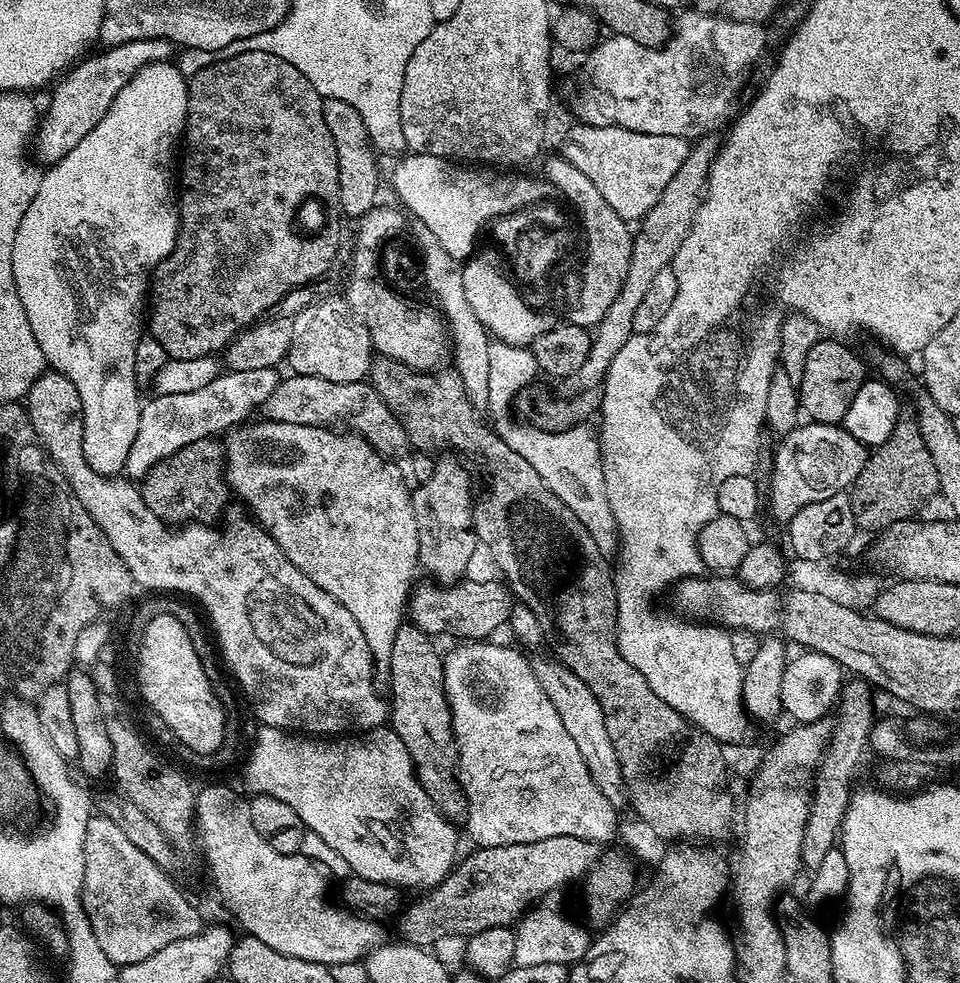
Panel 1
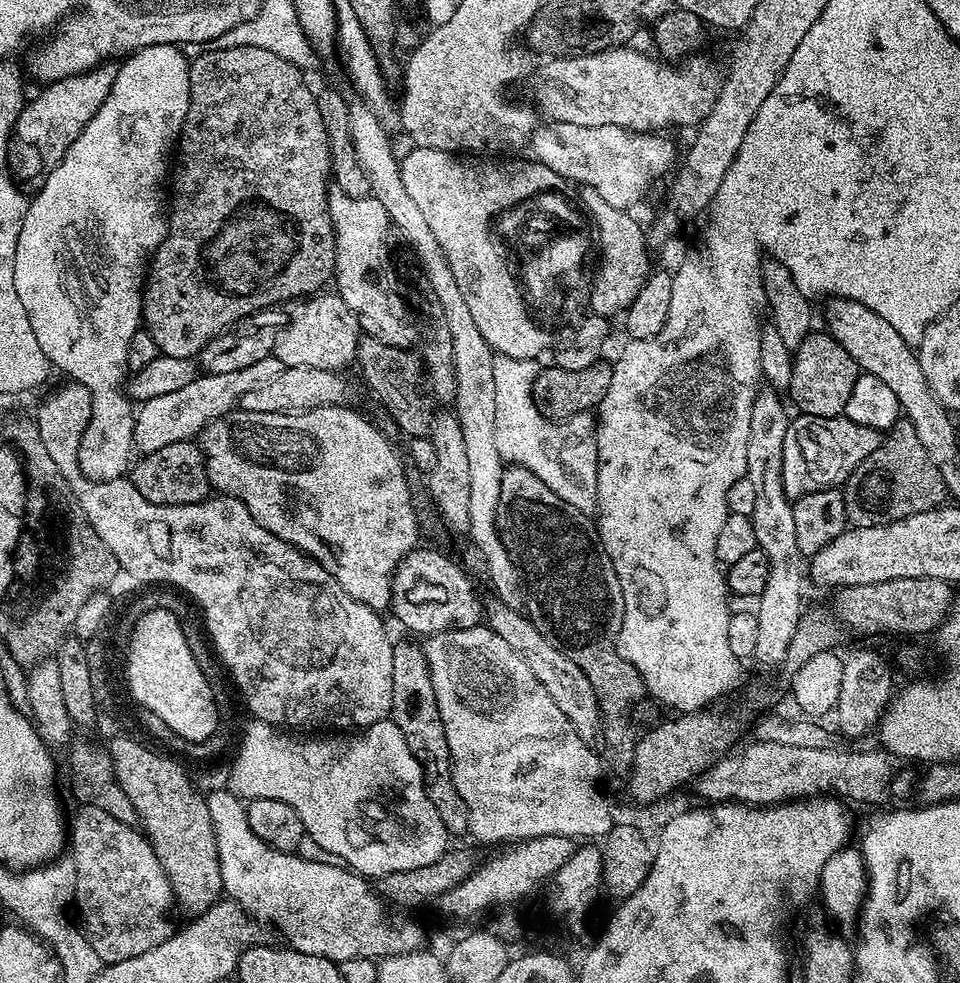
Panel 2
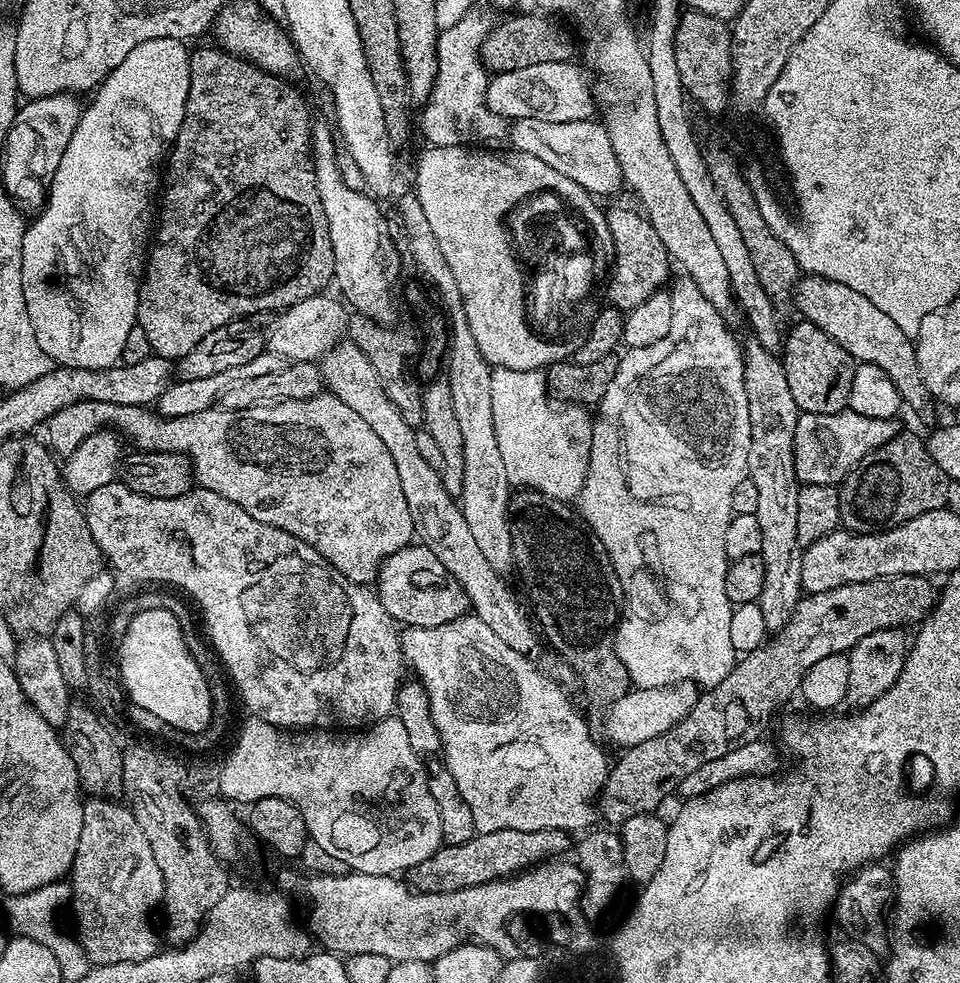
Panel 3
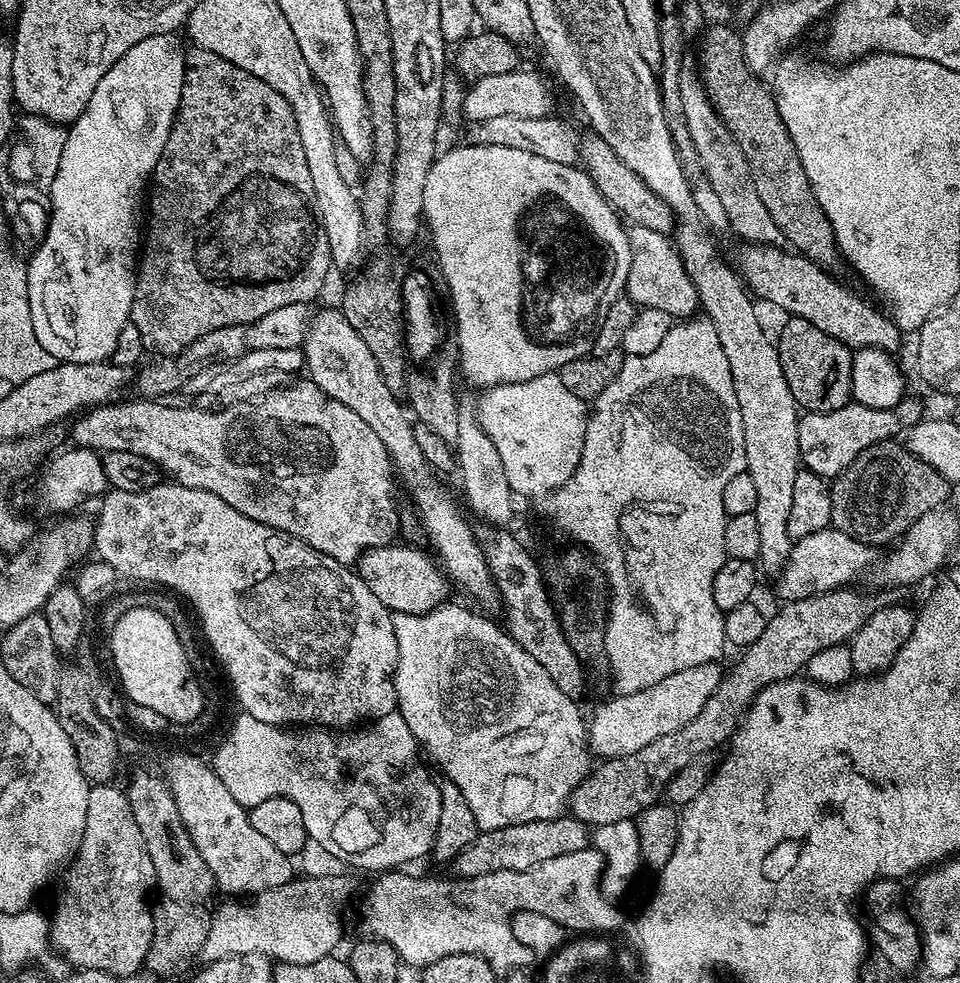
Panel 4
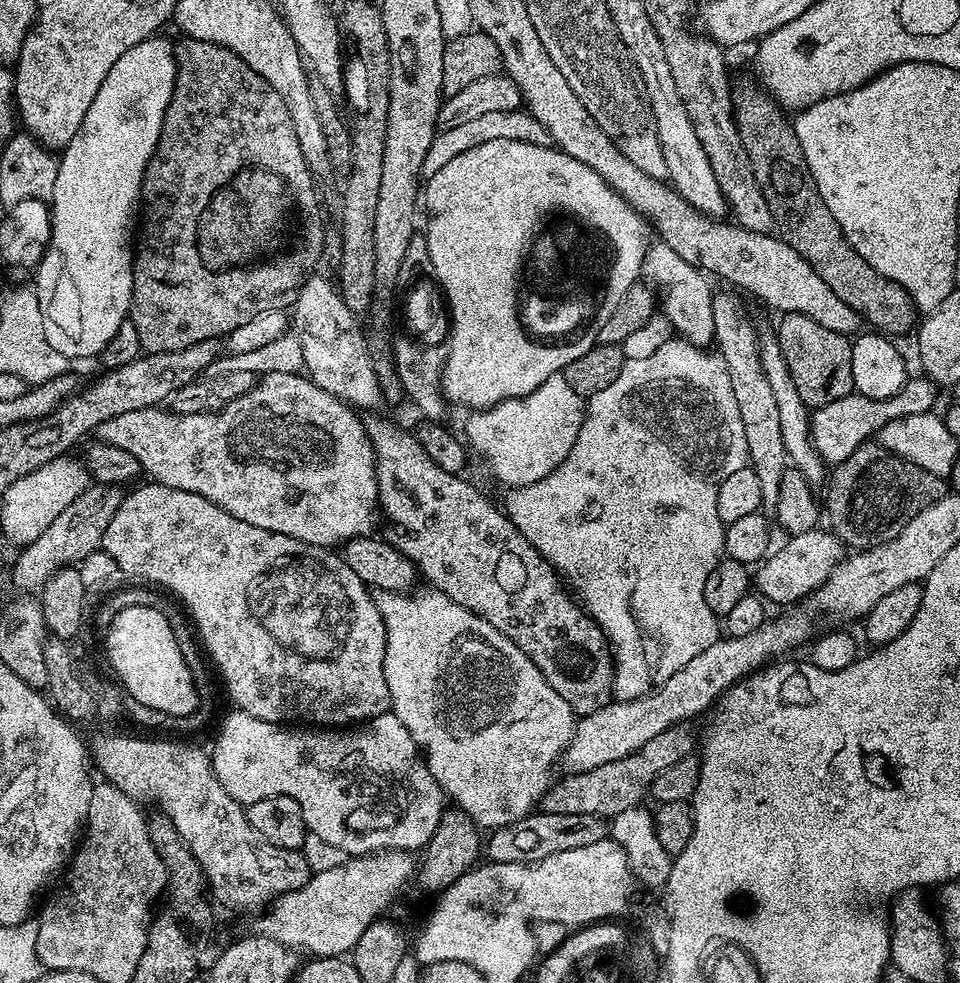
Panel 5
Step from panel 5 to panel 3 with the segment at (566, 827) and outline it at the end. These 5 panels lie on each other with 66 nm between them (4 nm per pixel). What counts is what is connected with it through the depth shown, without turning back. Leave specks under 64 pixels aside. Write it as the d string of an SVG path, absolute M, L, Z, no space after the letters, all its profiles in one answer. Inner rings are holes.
M490 830L477 832L470 842L444 844L426 862L410 866L406 883L417 892L457 892L491 880L503 880L549 858L560 858L568 848L569 833L562 830Z

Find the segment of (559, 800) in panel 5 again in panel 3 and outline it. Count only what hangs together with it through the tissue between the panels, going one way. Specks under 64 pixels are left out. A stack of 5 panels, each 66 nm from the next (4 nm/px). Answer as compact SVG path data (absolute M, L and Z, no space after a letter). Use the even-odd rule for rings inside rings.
M902 574L901 576L887 576L886 578L878 578L870 582L854 582L846 586L834 586L834 590L822 590L821 592L813 592L805 595L798 602L798 606L794 606L794 614L786 622L786 626L782 626L779 632L775 633L762 647L753 652L744 652L743 655L737 659L736 664L732 667L732 672L726 674L726 678L722 678L722 682L718 682L713 688L701 691L696 698L696 705L690 710L690 714L686 718L682 718L682 722L678 722L678 726L674 726L670 730L666 730L666 734L658 734L658 738L650 738L650 742L642 742L638 746L627 749L623 753L624 756L620 761L613 763L608 770L608 780L604 787L600 789L598 797L598 812L601 817L604 816L612 823L612 826L619 826L625 824L630 818L635 816L642 816L645 814L652 814L657 811L656 807L667 798L671 792L675 793L680 787L680 783L687 775L693 773L698 769L698 766L705 765L706 762L713 761L716 758L726 754L736 745L750 743L753 740L761 739L762 733L760 731L764 728L764 723L771 718L772 712L776 711L782 704L786 703L792 695L801 691L804 679L809 670L816 665L817 662L822 662L822 658L827 656L838 656L841 654L848 654L852 647L859 642L860 639L865 638L868 634L873 634L874 631L886 630L887 628L907 629L907 624L919 626L923 624L924 620L930 613L932 608L936 605L938 599L937 585L932 585L933 581L926 576L911 576L910 574Z

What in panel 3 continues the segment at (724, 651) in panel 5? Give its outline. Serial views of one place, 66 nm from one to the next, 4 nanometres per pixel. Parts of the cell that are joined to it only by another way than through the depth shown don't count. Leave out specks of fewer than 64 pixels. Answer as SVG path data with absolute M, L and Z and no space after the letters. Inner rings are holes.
M681 680L670 688L633 687L626 695L617 696L611 701L612 709L608 712L604 732L620 750L650 742L650 738L658 738L658 734L666 734L666 730L678 726L678 722L682 722L682 718L686 718L696 705L697 695L697 685L691 680Z

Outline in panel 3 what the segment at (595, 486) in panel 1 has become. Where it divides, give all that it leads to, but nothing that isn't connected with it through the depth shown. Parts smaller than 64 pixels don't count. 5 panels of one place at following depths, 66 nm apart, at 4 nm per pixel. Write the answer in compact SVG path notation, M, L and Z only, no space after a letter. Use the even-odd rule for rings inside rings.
M493 368L490 378L490 399L494 409L494 438L498 438L498 450L502 454L502 462L506 466L510 484L524 490L541 492L555 500L575 501L588 477L593 413L583 404L557 402L553 399L548 387L548 377L538 368Z

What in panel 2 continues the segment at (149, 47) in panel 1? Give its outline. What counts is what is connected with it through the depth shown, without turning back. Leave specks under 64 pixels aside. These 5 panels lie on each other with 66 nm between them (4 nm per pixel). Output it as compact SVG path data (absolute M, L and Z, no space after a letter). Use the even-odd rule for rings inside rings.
M112 62L99 64L89 72L77 76L53 80L45 83L36 97L25 103L20 111L16 124L12 127L12 136L8 139L8 169L21 185L39 185L45 176L62 162L66 150L86 130L86 122L98 114L102 102L114 86L117 65Z

